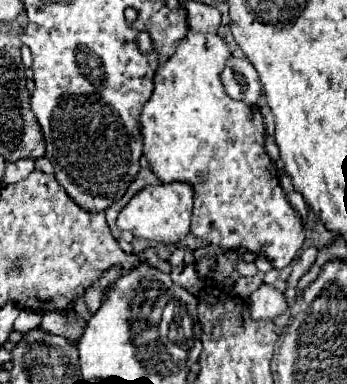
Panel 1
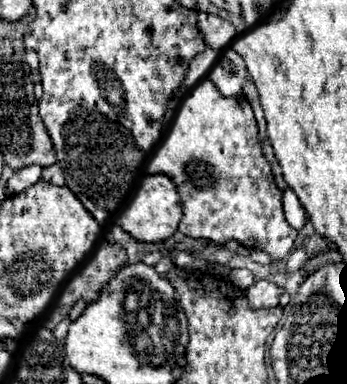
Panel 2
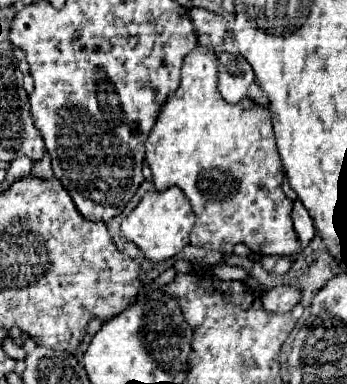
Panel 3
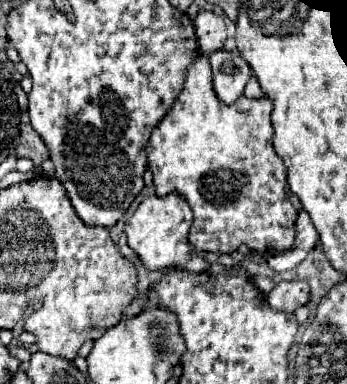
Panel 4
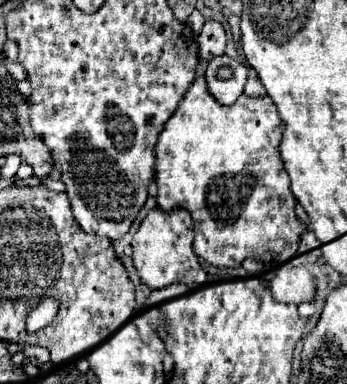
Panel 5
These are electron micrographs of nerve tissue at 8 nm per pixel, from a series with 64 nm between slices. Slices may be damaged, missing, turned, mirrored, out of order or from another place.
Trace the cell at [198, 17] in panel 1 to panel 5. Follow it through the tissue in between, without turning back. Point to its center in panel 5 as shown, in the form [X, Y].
[212, 41]

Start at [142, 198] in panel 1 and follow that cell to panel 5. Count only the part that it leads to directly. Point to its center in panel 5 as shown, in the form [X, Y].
[163, 252]

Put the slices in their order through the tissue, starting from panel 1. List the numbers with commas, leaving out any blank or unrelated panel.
1, 2, 3, 4, 5

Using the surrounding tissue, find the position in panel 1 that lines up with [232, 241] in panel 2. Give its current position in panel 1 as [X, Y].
[240, 247]

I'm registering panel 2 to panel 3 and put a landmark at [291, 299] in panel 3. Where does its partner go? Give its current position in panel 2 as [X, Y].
[282, 292]

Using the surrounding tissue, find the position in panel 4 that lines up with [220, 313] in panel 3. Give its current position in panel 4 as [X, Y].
[220, 313]

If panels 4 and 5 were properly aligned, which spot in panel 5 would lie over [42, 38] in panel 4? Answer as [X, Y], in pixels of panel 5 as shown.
[44, 43]

